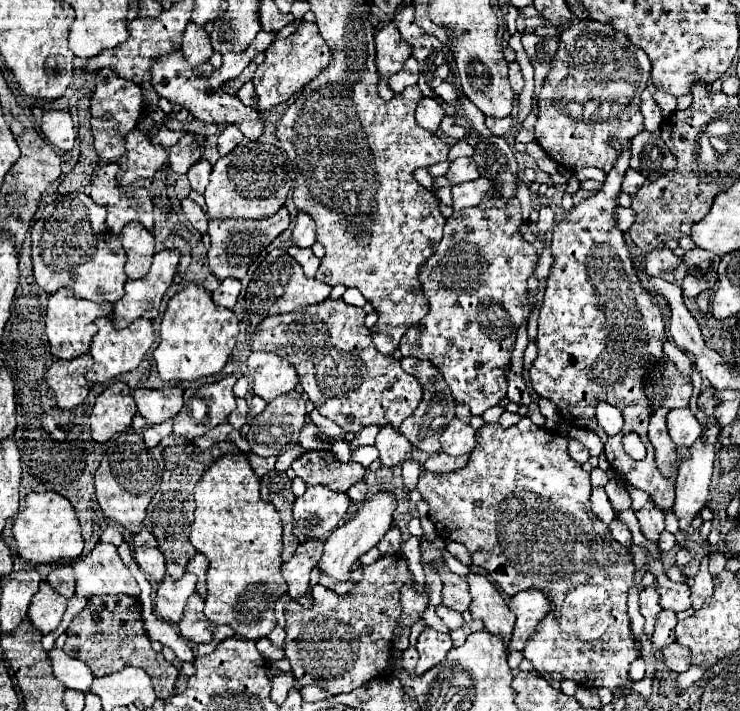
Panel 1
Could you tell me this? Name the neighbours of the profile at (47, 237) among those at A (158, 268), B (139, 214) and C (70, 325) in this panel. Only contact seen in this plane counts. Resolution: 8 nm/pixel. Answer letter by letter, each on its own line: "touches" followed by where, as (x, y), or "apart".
A: touches (124, 292)
B: touches (106, 222)
C: touches (81, 298)

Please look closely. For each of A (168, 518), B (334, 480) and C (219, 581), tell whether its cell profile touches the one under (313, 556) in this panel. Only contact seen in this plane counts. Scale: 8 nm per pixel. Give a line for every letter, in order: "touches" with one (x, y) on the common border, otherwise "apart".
A: apart
B: apart
C: touches (283, 577)

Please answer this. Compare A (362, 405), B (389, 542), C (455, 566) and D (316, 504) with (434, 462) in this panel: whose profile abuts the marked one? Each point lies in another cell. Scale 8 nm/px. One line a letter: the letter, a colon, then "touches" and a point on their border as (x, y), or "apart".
A: apart
B: apart
C: apart
D: apart

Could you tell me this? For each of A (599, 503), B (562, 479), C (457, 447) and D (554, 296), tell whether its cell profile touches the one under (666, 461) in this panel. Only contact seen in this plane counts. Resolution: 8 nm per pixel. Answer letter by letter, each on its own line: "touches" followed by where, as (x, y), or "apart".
A: apart
B: apart
C: apart
D: touches (654, 450)

